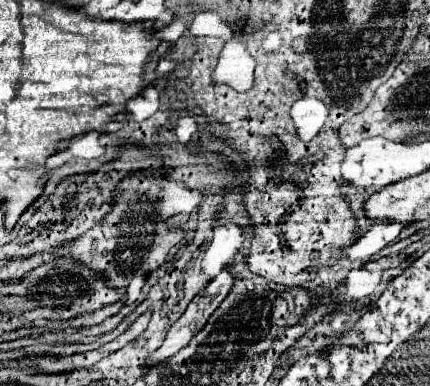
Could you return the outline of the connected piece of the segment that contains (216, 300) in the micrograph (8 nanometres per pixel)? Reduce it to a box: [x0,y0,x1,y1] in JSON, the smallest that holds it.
[144,270,234,366]

